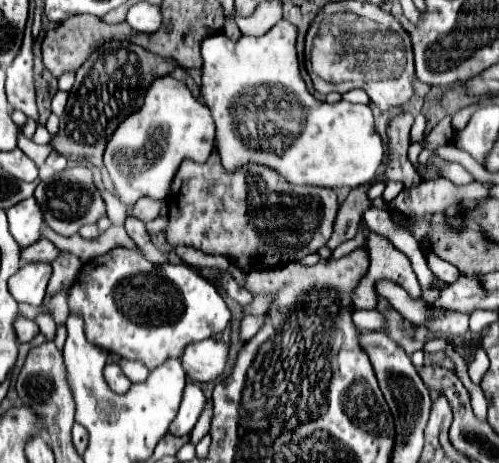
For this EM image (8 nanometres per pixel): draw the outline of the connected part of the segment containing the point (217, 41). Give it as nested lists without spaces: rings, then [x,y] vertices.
[[[282,19],[278,21],[268,33],[260,35],[260,37],[246,37],[242,35],[238,41],[228,39],[224,33],[220,35],[212,35],[204,41],[202,45],[202,59],[204,59],[204,67],[202,67],[202,89],[200,89],[200,97],[204,101],[204,105],[212,111],[214,123],[216,123],[216,151],[222,159],[222,165],[228,173],[234,173],[238,167],[244,165],[264,165],[264,167],[272,167],[276,173],[280,173],[288,183],[294,185],[316,185],[316,187],[358,187],[364,183],[372,183],[374,175],[378,171],[378,167],[384,161],[384,147],[382,147],[382,139],[374,129],[374,121],[370,117],[370,105],[354,105],[348,101],[336,101],[336,103],[322,103],[318,101],[314,95],[308,93],[306,83],[300,75],[298,69],[298,53],[296,53],[296,37],[298,37],[298,29],[294,23]]]

